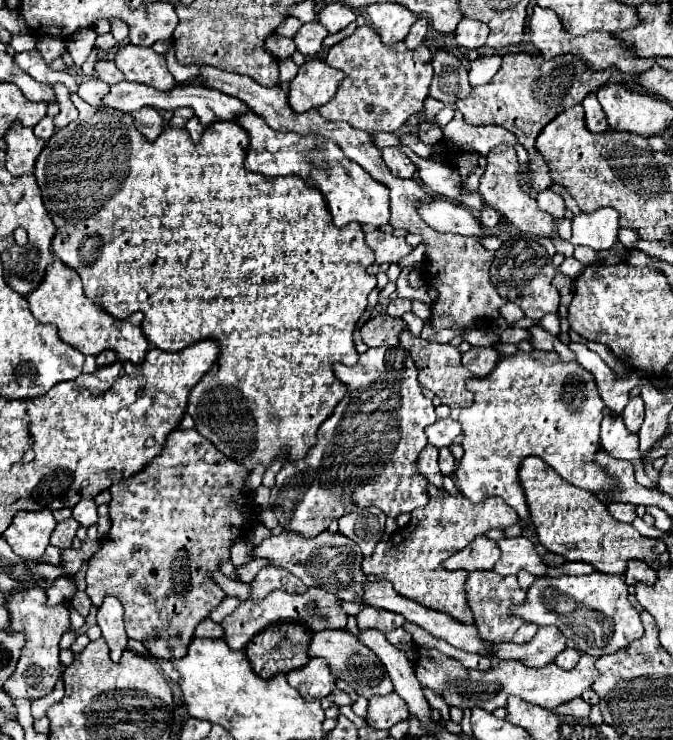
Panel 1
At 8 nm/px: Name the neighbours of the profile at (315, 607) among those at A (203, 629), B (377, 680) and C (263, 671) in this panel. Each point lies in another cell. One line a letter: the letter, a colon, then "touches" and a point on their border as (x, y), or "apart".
A: touches (222, 630)
B: touches (329, 629)
C: touches (279, 623)

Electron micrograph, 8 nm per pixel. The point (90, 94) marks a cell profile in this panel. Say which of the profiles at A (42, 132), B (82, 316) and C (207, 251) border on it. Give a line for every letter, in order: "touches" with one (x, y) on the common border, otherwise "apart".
A: apart
B: apart
C: touches (86, 101)

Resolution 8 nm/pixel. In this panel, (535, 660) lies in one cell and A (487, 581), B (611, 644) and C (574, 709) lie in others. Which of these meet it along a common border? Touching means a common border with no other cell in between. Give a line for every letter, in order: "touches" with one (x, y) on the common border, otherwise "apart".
A: touches (501, 642)
B: touches (556, 628)
C: apart

